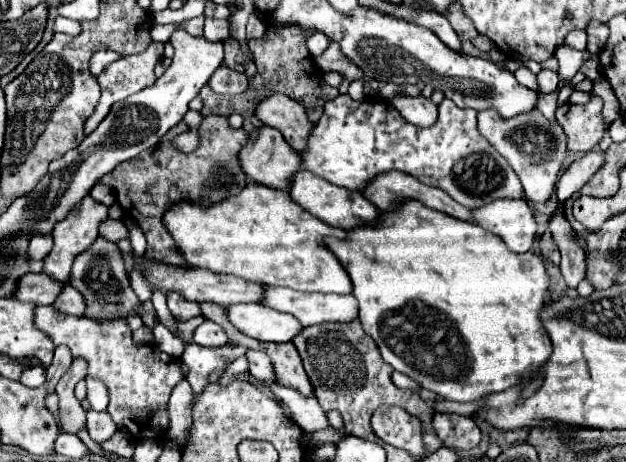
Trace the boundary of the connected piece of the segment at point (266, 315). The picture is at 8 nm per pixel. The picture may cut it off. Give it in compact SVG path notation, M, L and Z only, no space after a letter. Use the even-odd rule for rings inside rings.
M255 302L227 306L227 318L237 330L261 342L289 342L303 328L293 316Z

